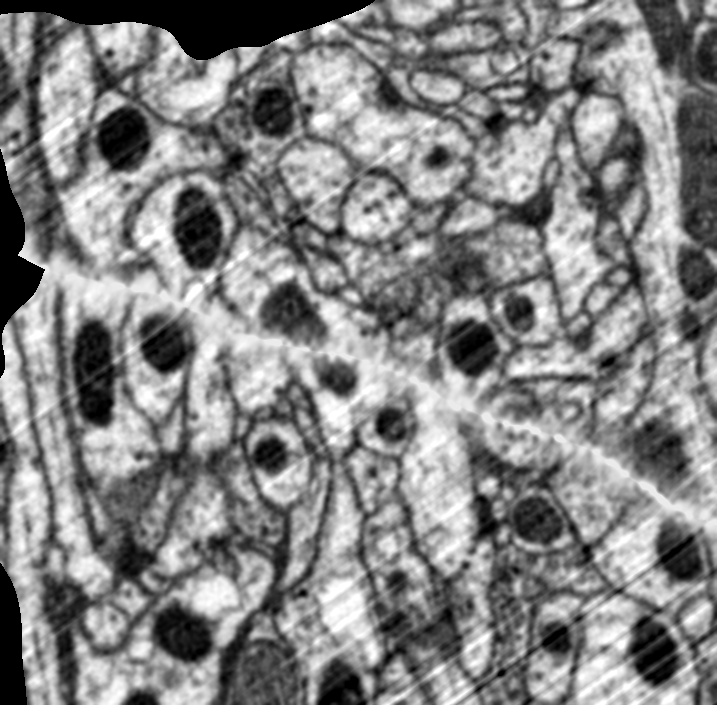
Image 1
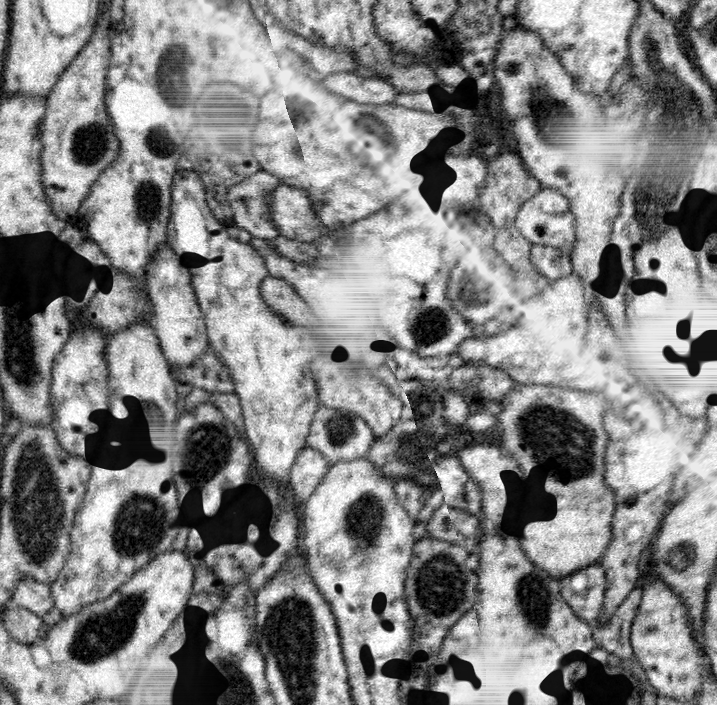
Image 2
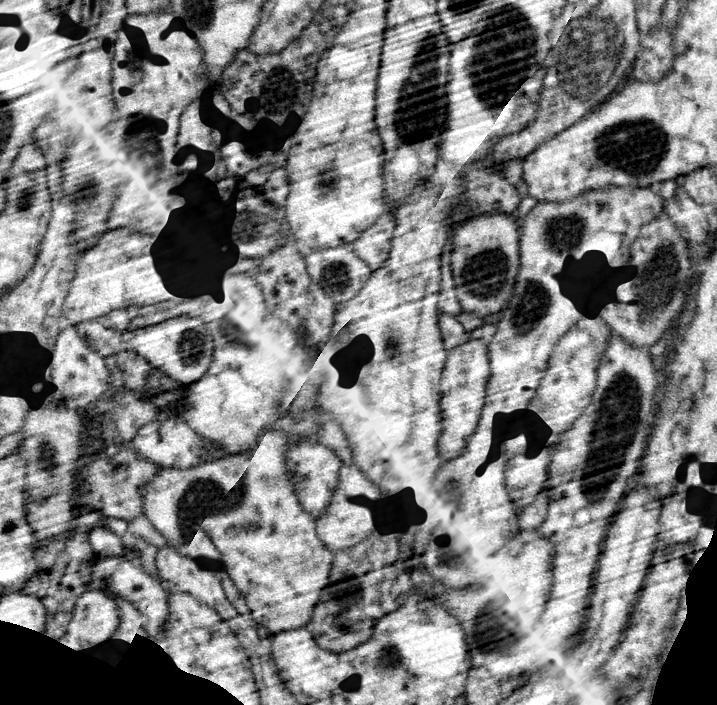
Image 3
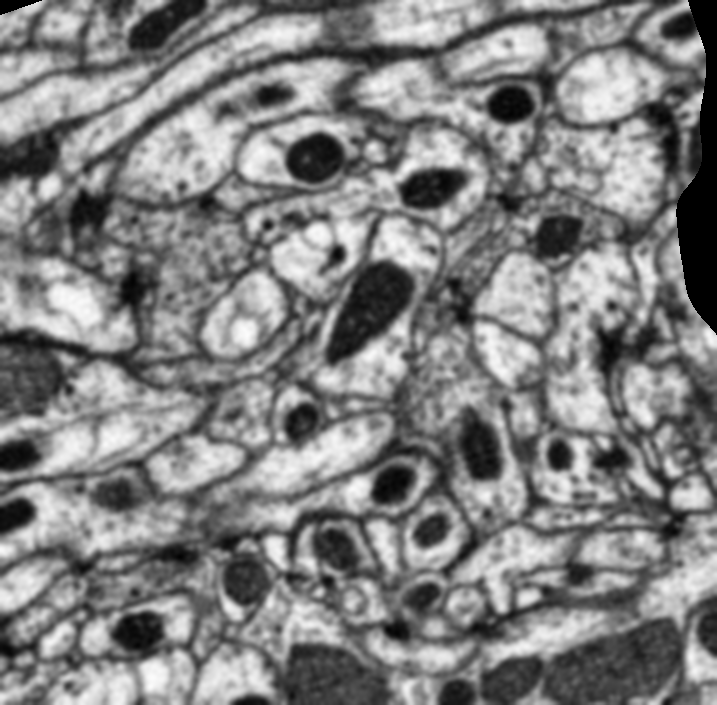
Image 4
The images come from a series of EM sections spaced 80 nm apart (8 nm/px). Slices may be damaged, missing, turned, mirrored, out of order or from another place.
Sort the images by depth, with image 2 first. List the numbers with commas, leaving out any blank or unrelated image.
2, 3, 1, 4

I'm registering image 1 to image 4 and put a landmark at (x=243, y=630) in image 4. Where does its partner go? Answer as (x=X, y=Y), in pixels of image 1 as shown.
(x=594, y=538)

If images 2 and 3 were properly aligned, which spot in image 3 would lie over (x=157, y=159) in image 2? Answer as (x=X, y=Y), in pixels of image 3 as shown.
(x=434, y=591)

